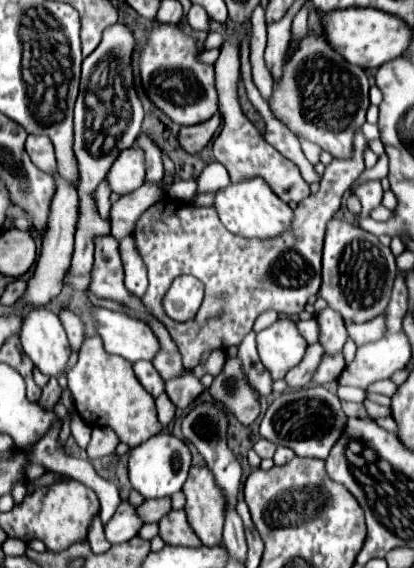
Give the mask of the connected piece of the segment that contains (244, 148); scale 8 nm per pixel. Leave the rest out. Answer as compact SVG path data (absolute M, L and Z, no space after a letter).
M232 24L234 34L224 40L220 48L220 56L216 60L216 90L218 90L218 108L220 116L224 120L224 128L220 136L214 140L214 158L226 166L232 180L242 180L250 176L260 176L268 182L268 186L274 190L274 194L284 202L302 202L311 194L310 186L300 176L298 166L284 158L276 148L272 148L264 136L258 132L258 128L244 116L240 102L238 102L238 84L240 84L240 56L238 56L238 26Z

